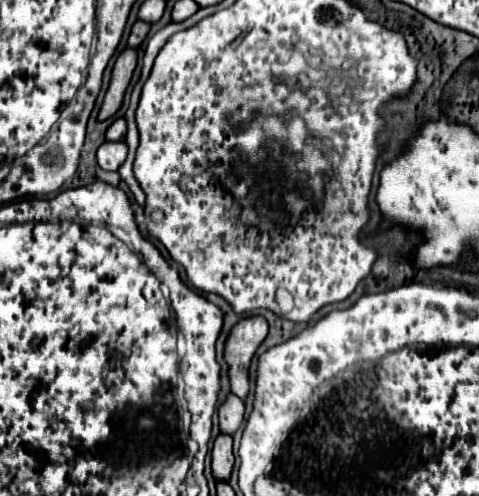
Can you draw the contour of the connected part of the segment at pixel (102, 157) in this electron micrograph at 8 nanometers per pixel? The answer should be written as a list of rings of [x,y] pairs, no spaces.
[[[104,142],[98,148],[98,164],[104,170],[118,170],[128,154],[126,142]]]

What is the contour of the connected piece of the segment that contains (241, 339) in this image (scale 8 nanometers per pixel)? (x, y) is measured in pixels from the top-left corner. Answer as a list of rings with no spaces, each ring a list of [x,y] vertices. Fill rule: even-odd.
[[[248,316],[240,320],[228,334],[224,344],[224,360],[228,362],[228,378],[232,394],[242,400],[248,394],[248,366],[268,334],[268,322],[262,316]]]

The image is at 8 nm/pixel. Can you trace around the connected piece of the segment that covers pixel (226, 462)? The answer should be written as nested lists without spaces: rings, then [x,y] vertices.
[[[218,434],[212,448],[212,472],[216,480],[228,480],[234,466],[234,454],[232,454],[232,436],[230,434]]]

